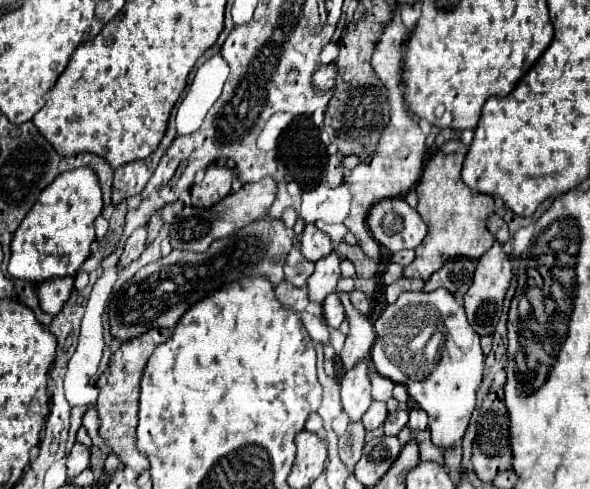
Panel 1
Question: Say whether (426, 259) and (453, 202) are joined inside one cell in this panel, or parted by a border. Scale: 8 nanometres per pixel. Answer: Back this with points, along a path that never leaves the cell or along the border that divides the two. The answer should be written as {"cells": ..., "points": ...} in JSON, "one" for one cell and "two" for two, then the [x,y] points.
{"cells":"one","points":[[436,227]]}

